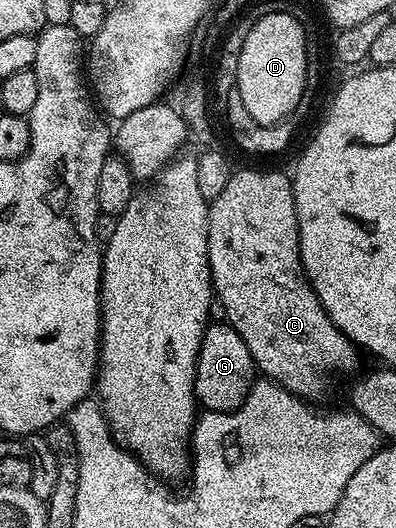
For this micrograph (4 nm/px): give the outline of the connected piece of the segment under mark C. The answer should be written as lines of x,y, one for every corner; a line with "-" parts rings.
256,168
233,171
226,190
208,206
208,265
212,271
215,299
224,307
223,319
246,342
250,358
267,379
309,402
328,388
328,379
339,372
352,372
361,353
352,339
334,326
312,289
300,261
300,231
292,181
280,172
259,172

